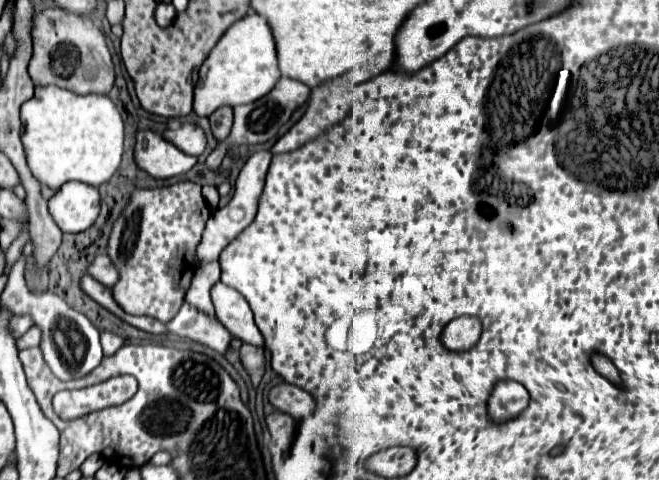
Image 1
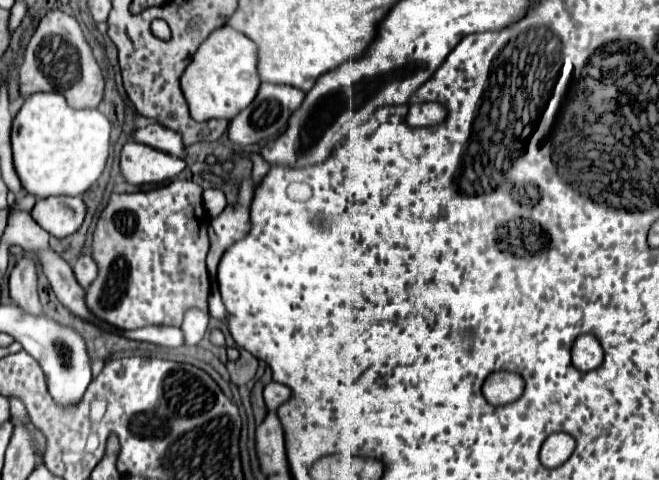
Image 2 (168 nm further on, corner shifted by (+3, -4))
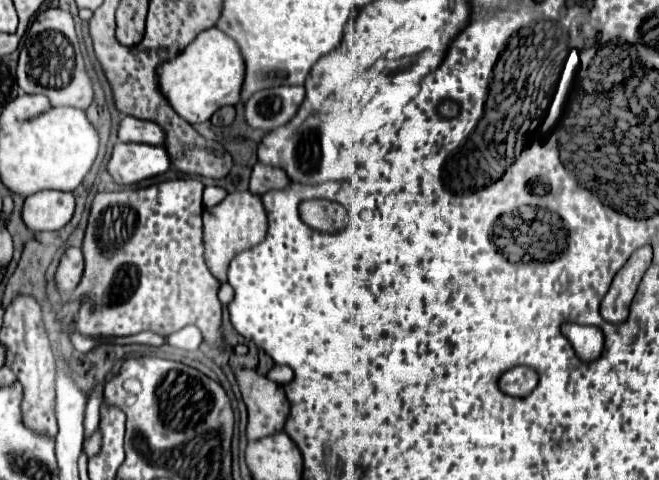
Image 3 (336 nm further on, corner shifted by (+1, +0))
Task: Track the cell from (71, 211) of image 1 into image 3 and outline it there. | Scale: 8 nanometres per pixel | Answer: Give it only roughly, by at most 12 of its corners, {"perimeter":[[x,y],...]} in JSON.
{"perimeter":[[42,190],[26,198],[32,232],[60,230],[72,220],[74,194]]}

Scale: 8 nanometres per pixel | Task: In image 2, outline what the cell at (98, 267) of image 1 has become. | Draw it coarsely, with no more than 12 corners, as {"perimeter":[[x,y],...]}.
{"perimeter":[[82,254],[72,266],[82,288],[96,278],[98,268],[90,254]]}

